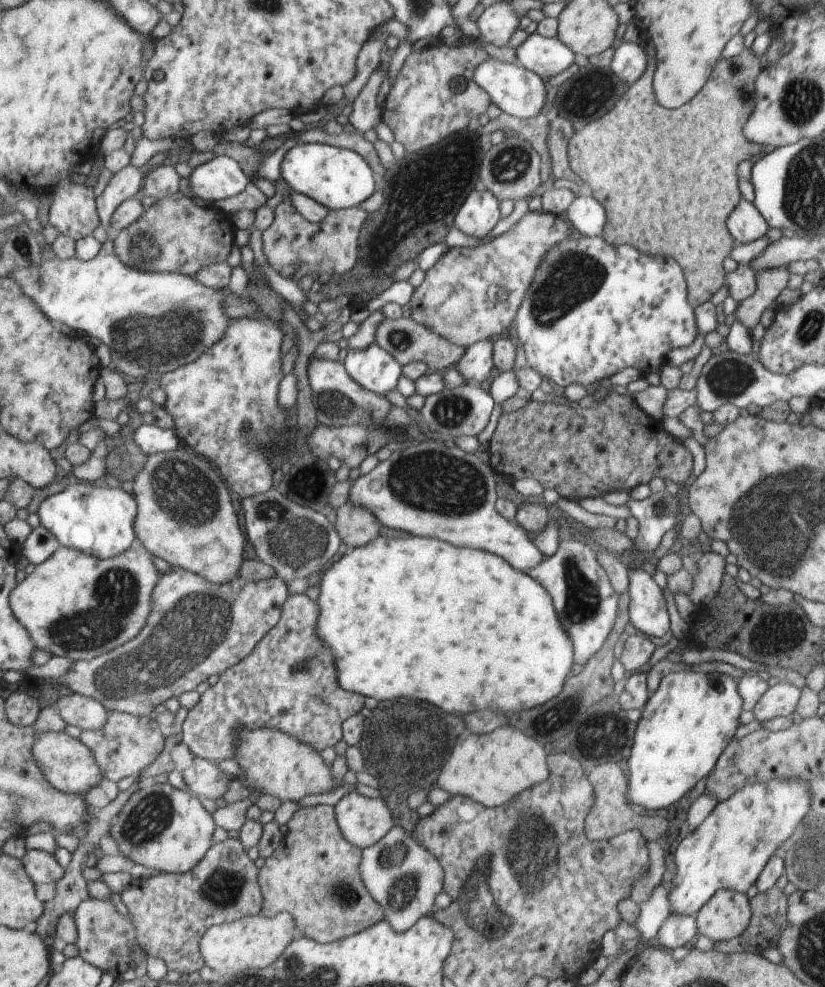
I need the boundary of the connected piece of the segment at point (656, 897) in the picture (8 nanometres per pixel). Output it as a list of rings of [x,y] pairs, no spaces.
[[[660,882],[654,887],[651,897],[646,902],[638,904],[641,911],[636,928],[641,932],[640,940],[650,940],[657,935],[662,923],[671,913],[669,889]]]

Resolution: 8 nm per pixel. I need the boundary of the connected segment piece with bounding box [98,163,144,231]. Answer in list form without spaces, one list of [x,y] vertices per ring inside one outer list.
[[[130,163],[120,172],[113,174],[104,192],[99,198],[101,226],[107,231],[111,224],[111,218],[116,208],[126,199],[132,198],[144,184],[142,170]]]

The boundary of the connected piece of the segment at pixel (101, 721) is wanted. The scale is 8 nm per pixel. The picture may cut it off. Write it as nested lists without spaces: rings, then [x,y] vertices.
[[[68,694],[56,702],[62,722],[78,726],[82,731],[100,731],[109,720],[106,708],[92,697]]]

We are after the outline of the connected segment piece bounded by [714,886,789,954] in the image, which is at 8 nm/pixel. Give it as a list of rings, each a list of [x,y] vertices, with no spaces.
[[[772,887],[758,893],[751,899],[751,924],[736,938],[724,942],[715,942],[718,952],[759,953],[767,948],[777,947],[787,924],[788,896],[778,887]]]

